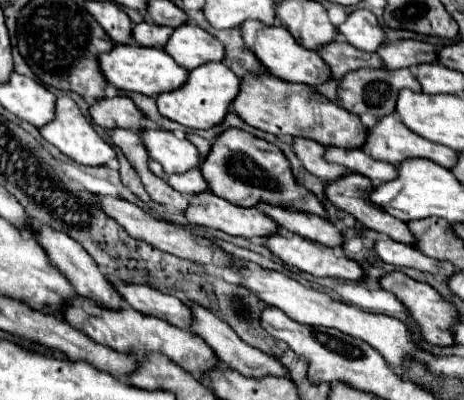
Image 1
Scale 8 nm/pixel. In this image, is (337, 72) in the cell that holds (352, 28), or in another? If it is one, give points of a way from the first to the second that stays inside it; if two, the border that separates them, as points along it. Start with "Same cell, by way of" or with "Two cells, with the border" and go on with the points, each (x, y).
Two cells, with the border (338, 39), (350, 43), (353, 47), (356, 47), (361, 51), (368, 51), (369, 53), (377, 52)

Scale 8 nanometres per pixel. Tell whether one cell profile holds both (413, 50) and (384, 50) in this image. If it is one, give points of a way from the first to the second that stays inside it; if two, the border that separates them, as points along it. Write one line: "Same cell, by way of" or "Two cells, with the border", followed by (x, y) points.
Same cell, by way of (399, 50)

